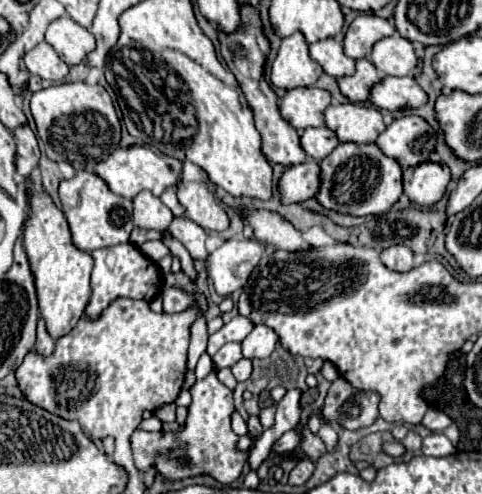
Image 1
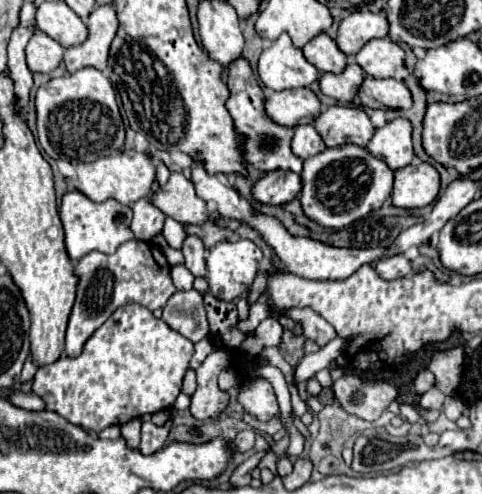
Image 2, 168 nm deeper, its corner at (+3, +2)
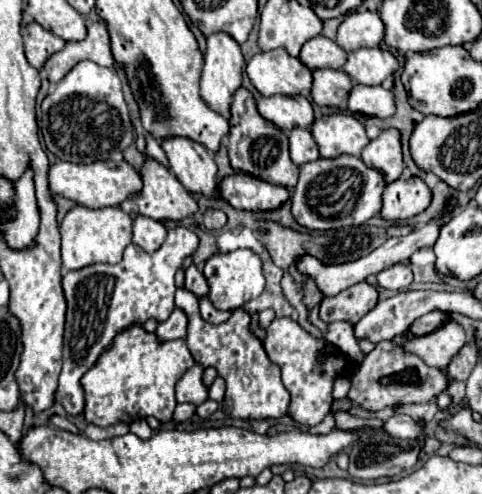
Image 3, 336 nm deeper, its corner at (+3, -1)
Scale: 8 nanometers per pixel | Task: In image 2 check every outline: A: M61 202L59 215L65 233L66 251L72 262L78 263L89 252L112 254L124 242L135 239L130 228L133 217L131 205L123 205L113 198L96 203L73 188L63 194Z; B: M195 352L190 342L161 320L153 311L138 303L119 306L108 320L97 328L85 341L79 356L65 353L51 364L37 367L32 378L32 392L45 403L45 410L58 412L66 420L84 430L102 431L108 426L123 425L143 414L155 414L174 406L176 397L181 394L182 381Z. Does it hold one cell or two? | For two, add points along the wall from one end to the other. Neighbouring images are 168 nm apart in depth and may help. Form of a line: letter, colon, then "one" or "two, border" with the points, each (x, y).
A: one
B: one

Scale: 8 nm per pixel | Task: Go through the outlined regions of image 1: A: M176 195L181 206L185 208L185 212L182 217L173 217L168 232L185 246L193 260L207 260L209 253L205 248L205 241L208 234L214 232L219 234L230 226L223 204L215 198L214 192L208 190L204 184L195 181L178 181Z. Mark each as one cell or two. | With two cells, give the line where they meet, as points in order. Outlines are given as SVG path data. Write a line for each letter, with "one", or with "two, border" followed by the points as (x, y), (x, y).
A: two, border (183, 217), (194, 221), (209, 232)

